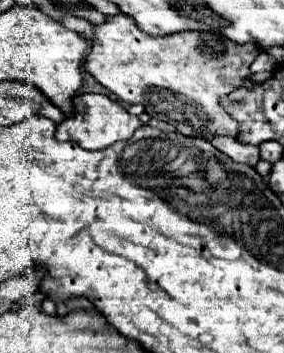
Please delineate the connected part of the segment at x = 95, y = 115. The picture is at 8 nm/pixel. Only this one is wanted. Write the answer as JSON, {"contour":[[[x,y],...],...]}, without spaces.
{"contour":[[[80,93],[74,97],[74,117],[64,119],[56,127],[56,139],[74,141],[86,151],[100,151],[100,149],[114,145],[116,141],[130,139],[130,135],[140,127],[142,127],[142,121],[136,115],[130,115],[124,109],[124,105],[120,105],[118,101],[106,95],[98,95],[98,93]]]}

